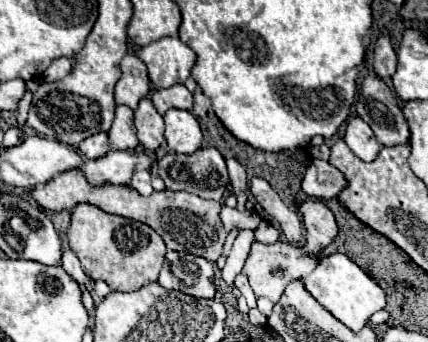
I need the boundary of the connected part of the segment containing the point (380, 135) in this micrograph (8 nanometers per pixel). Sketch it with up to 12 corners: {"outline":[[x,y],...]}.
{"outline":[[380,76],[362,80],[356,112],[384,146],[410,140]]}

